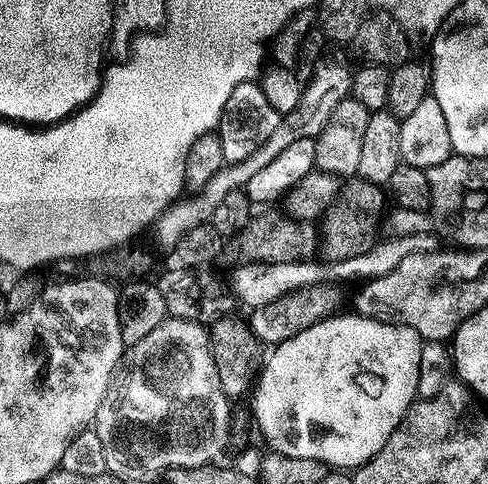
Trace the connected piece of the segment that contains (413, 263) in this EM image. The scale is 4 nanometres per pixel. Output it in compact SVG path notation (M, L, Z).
M435 250L425 253L413 253L389 273L376 279L368 279L363 289L355 297L354 310L370 319L379 319L382 323L400 323L419 334L420 339L432 339L438 343L450 340L455 330L466 321L463 315L435 315Z

